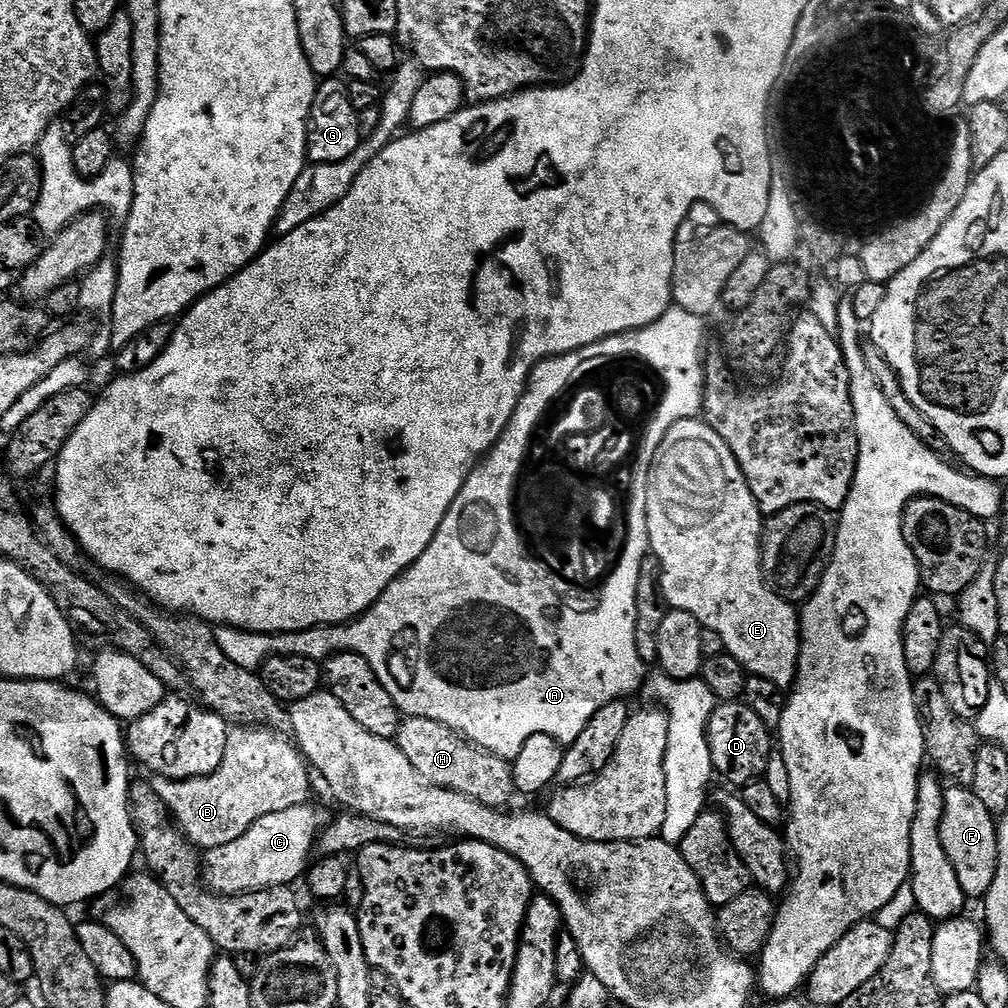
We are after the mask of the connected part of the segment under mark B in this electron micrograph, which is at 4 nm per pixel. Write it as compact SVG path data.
M229 727L226 754L222 754L222 766L214 774L189 780L156 778L151 781L152 789L162 798L169 817L189 844L200 850L226 846L226 842L242 838L258 818L309 801L310 765L295 743L285 736L273 728Z

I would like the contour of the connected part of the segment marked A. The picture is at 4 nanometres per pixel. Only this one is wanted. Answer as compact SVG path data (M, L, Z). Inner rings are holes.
M673 306L650 326L607 336L578 351L544 360L528 377L506 430L469 474L458 498L454 498L448 507L446 518L442 526L438 526L430 546L426 546L424 553L399 578L390 582L374 606L347 624L330 624L327 628L301 632L244 632L241 628L220 626L216 628L216 641L222 654L226 654L230 662L242 666L242 670L256 672L275 656L301 656L323 662L339 652L357 652L370 662L374 674L378 674L378 682L386 686L386 694L394 698L405 717L421 716L442 722L479 748L509 762L520 753L526 738L534 738L534 734L546 734L562 746L575 742L596 711L612 700L628 698L639 686L640 675L646 672L634 642L636 564L632 564L632 568L624 564L624 560L632 560L632 556L628 556L628 543L621 539L617 556L608 564L608 572L596 576L596 580L604 584L604 588L600 588L600 592L604 592L603 604L568 604L568 600L564 600L564 580L556 580L544 564L526 558L512 530L508 490L513 473L528 448L532 428L538 426L542 418L546 402L564 386L578 364L600 354L638 352L656 364L664 372L668 384L668 402L660 412L672 412L672 408L697 408L702 412L704 324L705 317Z

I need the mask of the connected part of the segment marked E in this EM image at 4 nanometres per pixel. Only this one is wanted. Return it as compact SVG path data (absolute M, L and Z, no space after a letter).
M724 466L724 470L734 470L734 472L724 476L724 480L734 480L734 482L726 484L726 488L730 488L730 492L728 492L728 498L724 500L724 506L722 506L720 514L714 518L714 522L710 522L706 526L700 526L700 528L676 528L680 532L680 542L678 542L680 552L660 552L656 555L660 563L662 600L669 609L686 610L686 614L694 614L694 618L698 618L701 626L714 630L725 642L725 652L730 653L734 658L738 658L738 662L742 662L742 666L749 674L770 678L770 682L774 682L779 688L787 689L796 683L796 667L800 657L800 617L797 609L788 601L783 600L779 591L773 590L764 578L764 568L760 565L760 537L764 531L764 520L758 502L754 502L754 494L750 494L750 486L746 482L742 470L740 468L728 468L728 466Z

